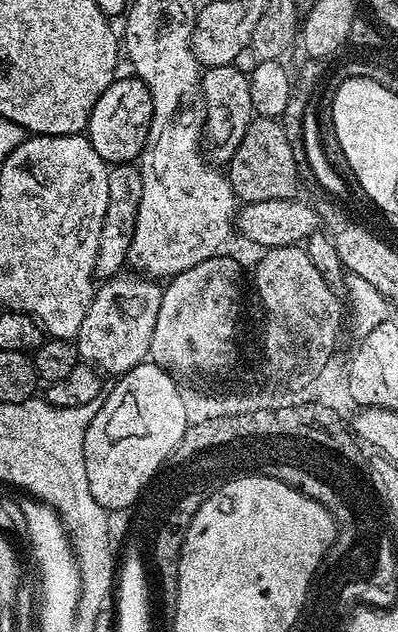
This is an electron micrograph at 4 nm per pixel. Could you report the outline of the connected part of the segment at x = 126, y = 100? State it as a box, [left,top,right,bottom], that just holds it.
[88,77,152,165]

